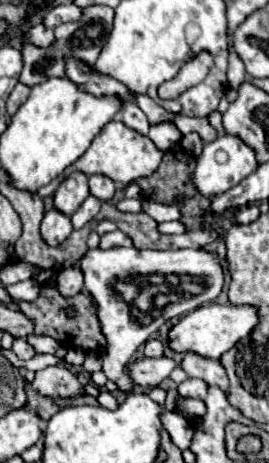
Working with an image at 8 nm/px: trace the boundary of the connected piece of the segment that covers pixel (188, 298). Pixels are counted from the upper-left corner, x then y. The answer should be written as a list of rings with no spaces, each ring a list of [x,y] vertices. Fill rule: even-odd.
[[[117,247],[117,249],[89,249],[85,257],[81,257],[81,269],[85,275],[85,287],[93,301],[97,301],[97,313],[101,313],[101,331],[105,333],[107,347],[103,357],[103,373],[107,379],[115,381],[121,391],[129,393],[133,383],[125,373],[127,361],[133,357],[139,345],[147,343],[147,339],[171,317],[179,317],[183,313],[195,311],[197,307],[215,301],[223,289],[223,269],[217,263],[215,255],[203,249],[177,249],[177,251],[141,251],[135,247]],[[133,275],[171,275],[175,277],[171,283],[173,301],[169,301],[159,313],[155,315],[133,315],[133,305],[123,301],[121,293],[113,287],[115,281],[123,281]]]

